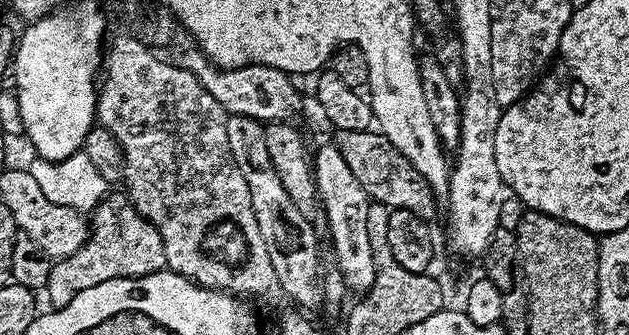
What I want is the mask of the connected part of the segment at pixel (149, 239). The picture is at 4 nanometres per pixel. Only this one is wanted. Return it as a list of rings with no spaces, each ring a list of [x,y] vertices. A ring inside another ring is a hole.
[[[107,193],[94,207],[89,227],[90,237],[86,243],[72,252],[72,256],[59,258],[50,267],[44,294],[50,297],[49,305],[53,309],[59,310],[72,304],[74,297],[84,288],[96,288],[96,284],[104,284],[104,280],[139,278],[167,269],[164,240],[160,238],[160,232],[130,205],[125,193]]]

